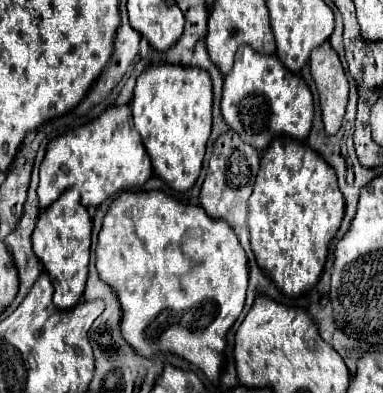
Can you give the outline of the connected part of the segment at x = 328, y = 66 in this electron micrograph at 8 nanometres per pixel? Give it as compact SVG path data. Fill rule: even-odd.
M325 42L313 50L309 66L319 92L325 132L337 134L337 130L343 124L349 98L349 82L341 66L341 60L331 48L331 44Z

